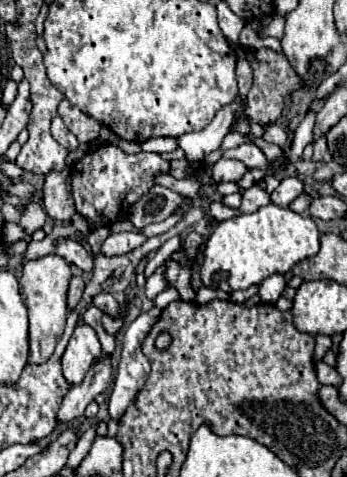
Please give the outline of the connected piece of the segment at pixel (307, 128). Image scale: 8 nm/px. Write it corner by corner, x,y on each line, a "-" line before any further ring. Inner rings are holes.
309,111
309,113
301,119
301,123
297,125
295,137
293,137
293,141
291,141
291,149
287,151
287,157
289,157
291,161
297,161
297,159
303,155
305,145
313,143
313,127
315,127
315,113

